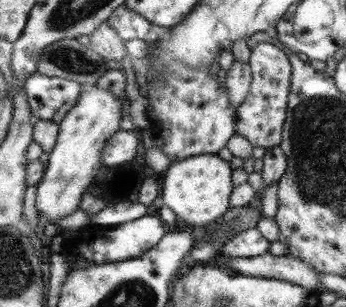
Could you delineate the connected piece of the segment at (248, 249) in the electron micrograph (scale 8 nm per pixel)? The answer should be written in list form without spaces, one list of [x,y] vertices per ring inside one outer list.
[[[257,227],[238,232],[232,239],[229,239],[221,248],[221,254],[231,257],[251,258],[269,253],[271,243],[267,240]]]

